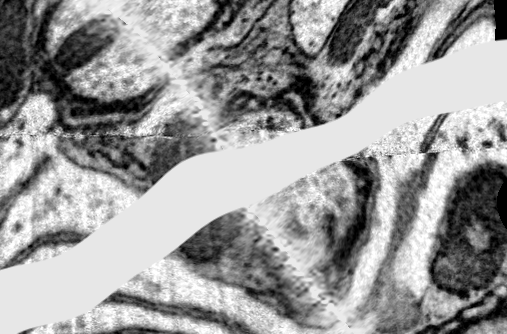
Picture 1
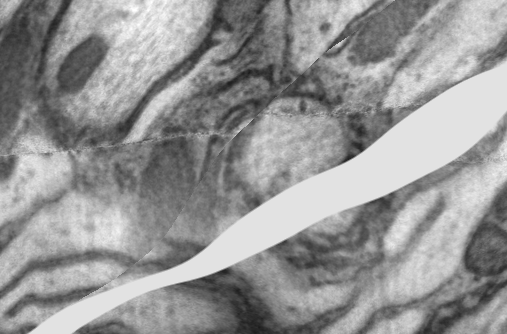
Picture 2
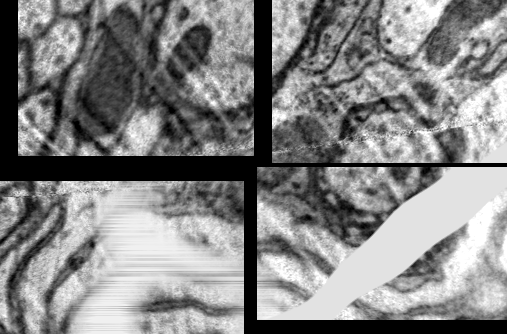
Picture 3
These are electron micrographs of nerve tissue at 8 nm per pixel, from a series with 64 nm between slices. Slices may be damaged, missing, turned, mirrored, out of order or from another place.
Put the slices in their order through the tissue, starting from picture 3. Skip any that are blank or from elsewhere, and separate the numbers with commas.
3, 1, 2

